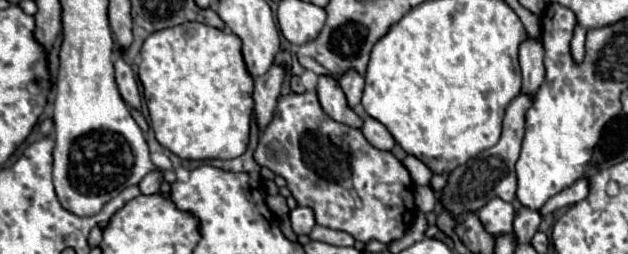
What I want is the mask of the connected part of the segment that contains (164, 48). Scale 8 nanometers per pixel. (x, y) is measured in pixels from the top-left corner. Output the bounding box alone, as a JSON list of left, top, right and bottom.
[139,22,253,160]

